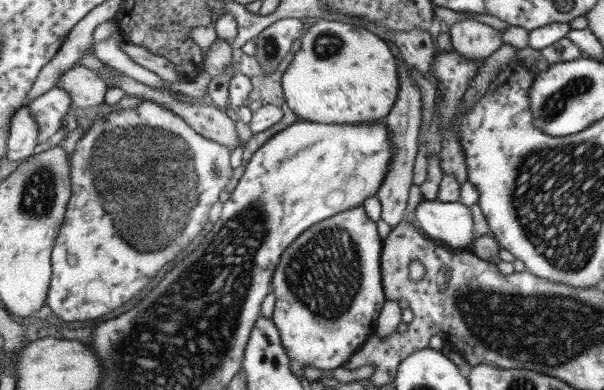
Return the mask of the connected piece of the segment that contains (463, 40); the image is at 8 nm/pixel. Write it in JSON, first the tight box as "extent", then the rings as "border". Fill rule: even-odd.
{"extent":[449,19,501,59],"border":[[[472,19],[449,26],[452,50],[463,58],[483,59],[501,46],[501,32]]]}

